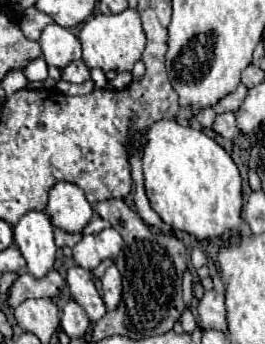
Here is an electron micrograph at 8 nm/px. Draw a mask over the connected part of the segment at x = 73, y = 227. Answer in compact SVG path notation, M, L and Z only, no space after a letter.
M58 182L50 190L46 210L52 226L68 234L78 234L92 218L92 206L88 204L84 192L70 182Z

